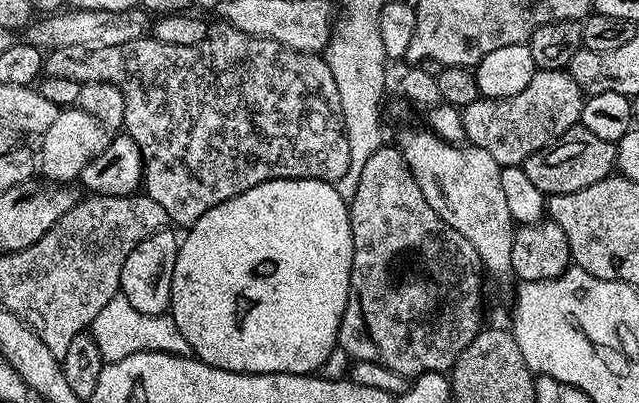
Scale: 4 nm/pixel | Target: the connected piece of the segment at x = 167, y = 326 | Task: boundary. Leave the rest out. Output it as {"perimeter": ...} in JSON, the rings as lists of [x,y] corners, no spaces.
{"perimeter":[[[121,292],[115,294],[113,300],[109,300],[109,304],[105,304],[105,308],[101,308],[101,312],[97,312],[97,316],[91,321],[89,333],[99,349],[99,355],[103,357],[104,363],[120,362],[125,360],[125,356],[133,356],[142,350],[184,356],[191,354],[185,336],[181,336],[181,328],[177,328],[170,313],[137,312],[137,308],[133,308],[133,304],[129,304],[129,300]]]}

